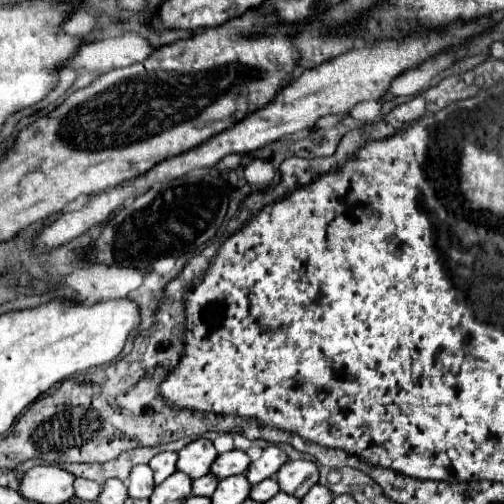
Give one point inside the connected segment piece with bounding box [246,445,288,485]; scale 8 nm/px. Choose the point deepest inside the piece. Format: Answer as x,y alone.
273,458

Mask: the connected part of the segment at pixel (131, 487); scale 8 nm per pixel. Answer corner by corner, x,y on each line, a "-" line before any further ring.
136,465
130,473
128,481
128,495
134,499
148,499
154,493
154,479
152,469
148,465

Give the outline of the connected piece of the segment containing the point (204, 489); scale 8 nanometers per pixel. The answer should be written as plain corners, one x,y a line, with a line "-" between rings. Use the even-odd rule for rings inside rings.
208,473
208,475
204,475
204,477
200,477
200,479
196,479
196,481
192,481
192,495
204,495
204,497
212,497
212,493
216,491
216,487
218,487
218,477
216,475
212,475
212,473

